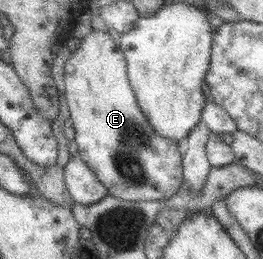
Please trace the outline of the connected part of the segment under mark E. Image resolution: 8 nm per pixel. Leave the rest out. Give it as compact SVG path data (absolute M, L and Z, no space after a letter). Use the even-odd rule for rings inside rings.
M91 30L80 42L77 47L74 47L69 55L69 58L65 61L64 64L64 74L63 74L63 83L64 83L64 96L66 103L68 105L69 115L71 121L73 121L73 128L75 129L75 145L77 146L76 155L83 161L83 164L92 171L95 175L99 184L105 187L107 194L109 196L119 198L119 200L125 201L161 201L161 199L169 199L171 195L177 193L177 189L181 187L183 183L182 179L182 158L177 151L177 144L163 138L155 132L153 128L149 126L147 118L143 116L143 111L138 106L137 100L135 99L133 90L131 89L130 83L128 82L128 77L126 74L126 61L124 60L123 54L121 53L120 47L117 42L115 42L107 32L101 32L99 30Z

